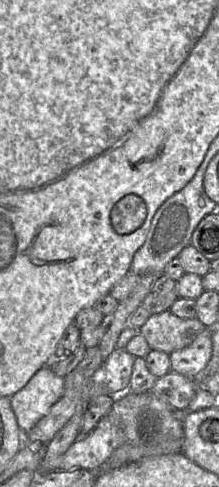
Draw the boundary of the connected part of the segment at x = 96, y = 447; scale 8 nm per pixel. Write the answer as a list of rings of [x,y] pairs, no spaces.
[[[127,390],[126,395],[115,400],[111,410],[88,435],[81,435],[65,454],[59,457],[57,470],[97,471],[111,454],[124,444],[146,446],[152,441],[184,439],[183,423],[174,415],[174,410],[176,409],[172,409],[151,392],[134,393]]]

